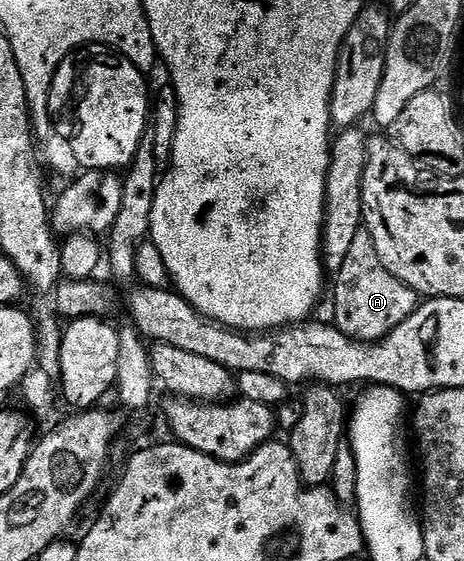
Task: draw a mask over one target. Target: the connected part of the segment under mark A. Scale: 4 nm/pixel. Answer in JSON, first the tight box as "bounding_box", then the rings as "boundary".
{"bounding_box":[334,242,421,342],"boundary":[[[359,242],[351,247],[341,270],[334,273],[335,320],[334,327],[342,330],[350,340],[374,342],[390,334],[421,303],[419,293],[406,288],[377,258],[370,242]]]}

